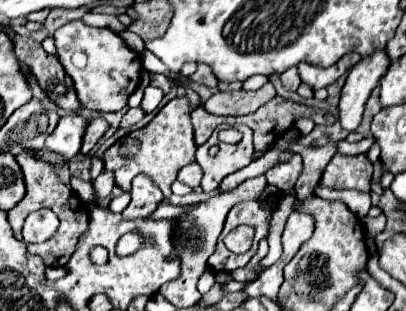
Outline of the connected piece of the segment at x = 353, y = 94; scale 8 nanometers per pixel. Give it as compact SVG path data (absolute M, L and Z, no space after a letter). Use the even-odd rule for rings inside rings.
M376 51L374 55L362 59L350 69L338 103L338 109L340 109L338 121L344 129L354 131L360 125L366 101L372 89L380 83L388 65L390 65L388 55L384 51Z

